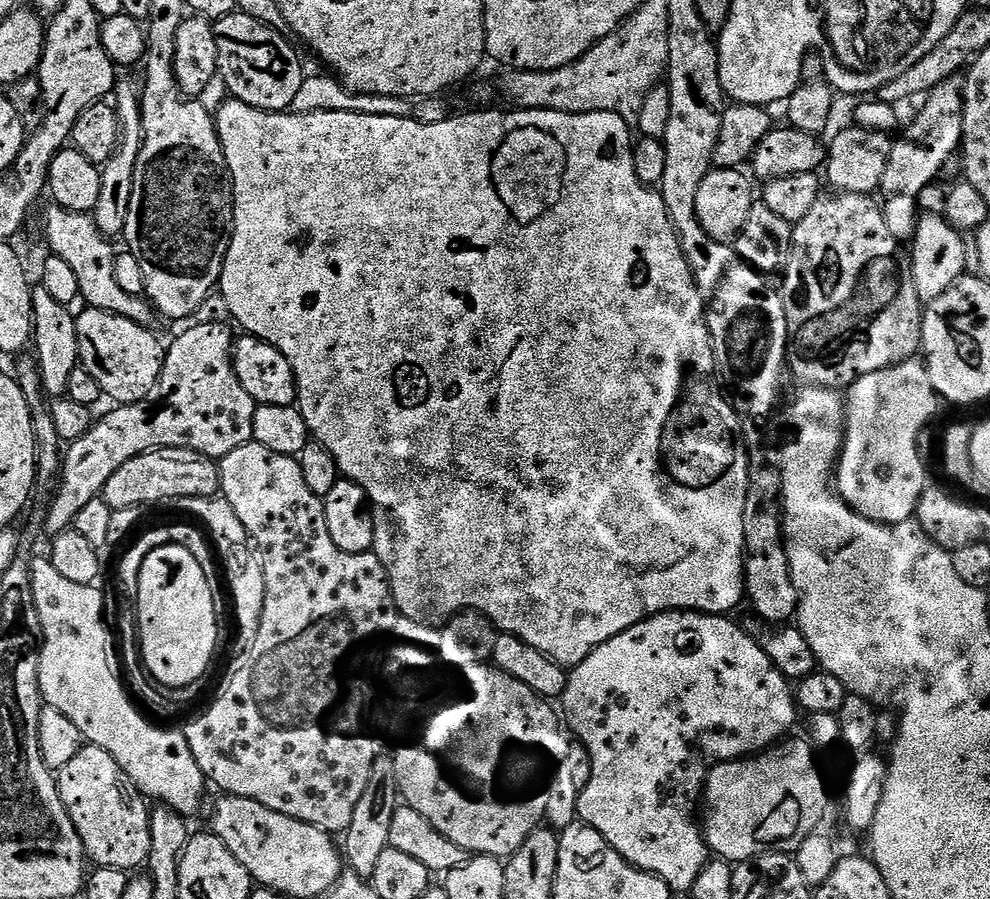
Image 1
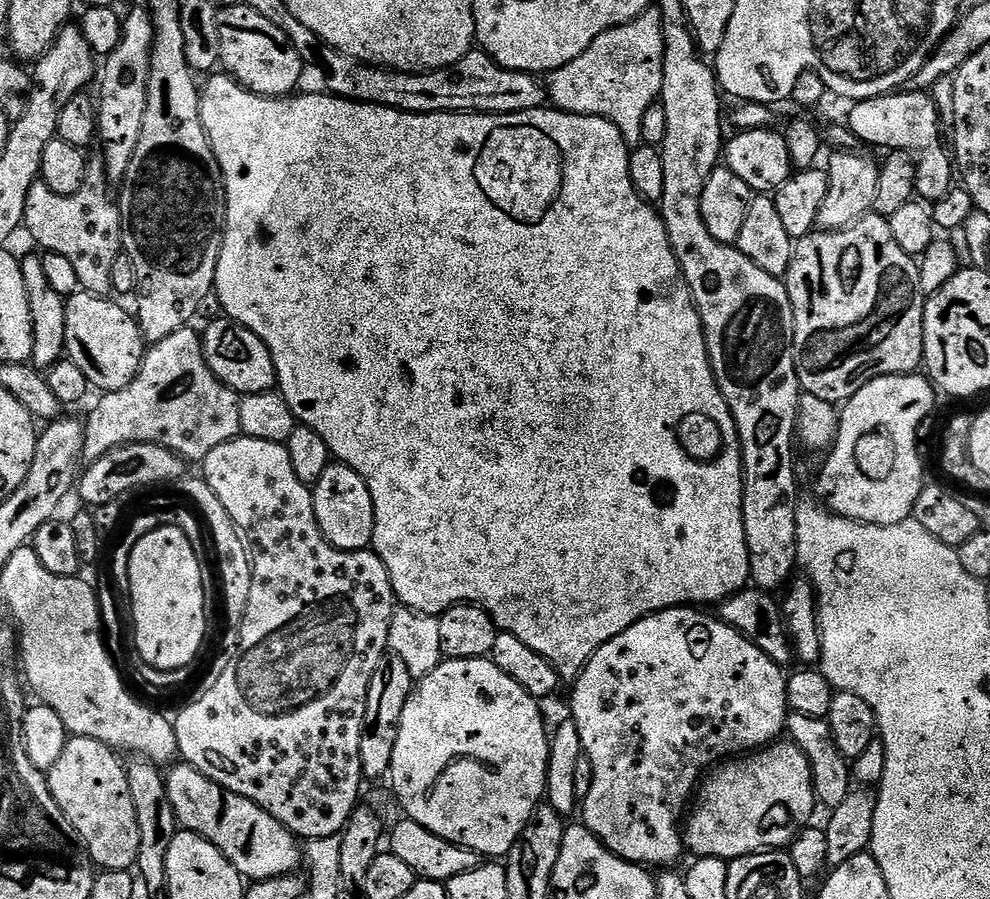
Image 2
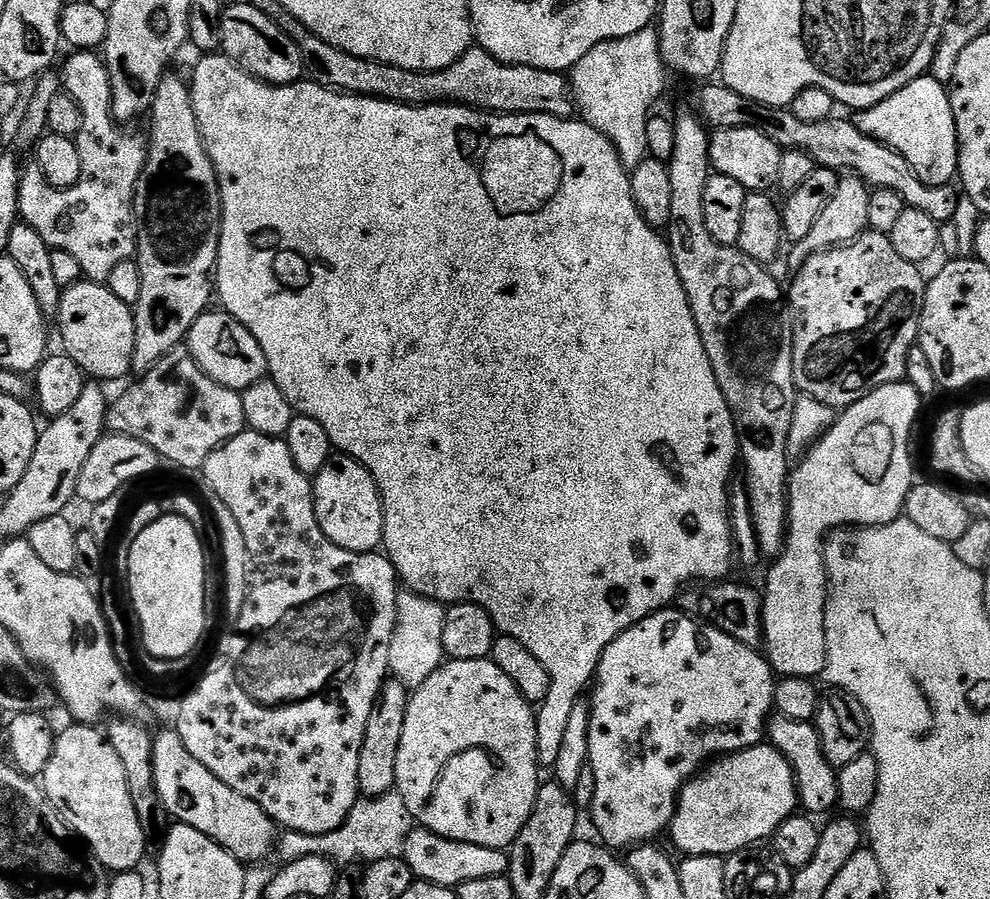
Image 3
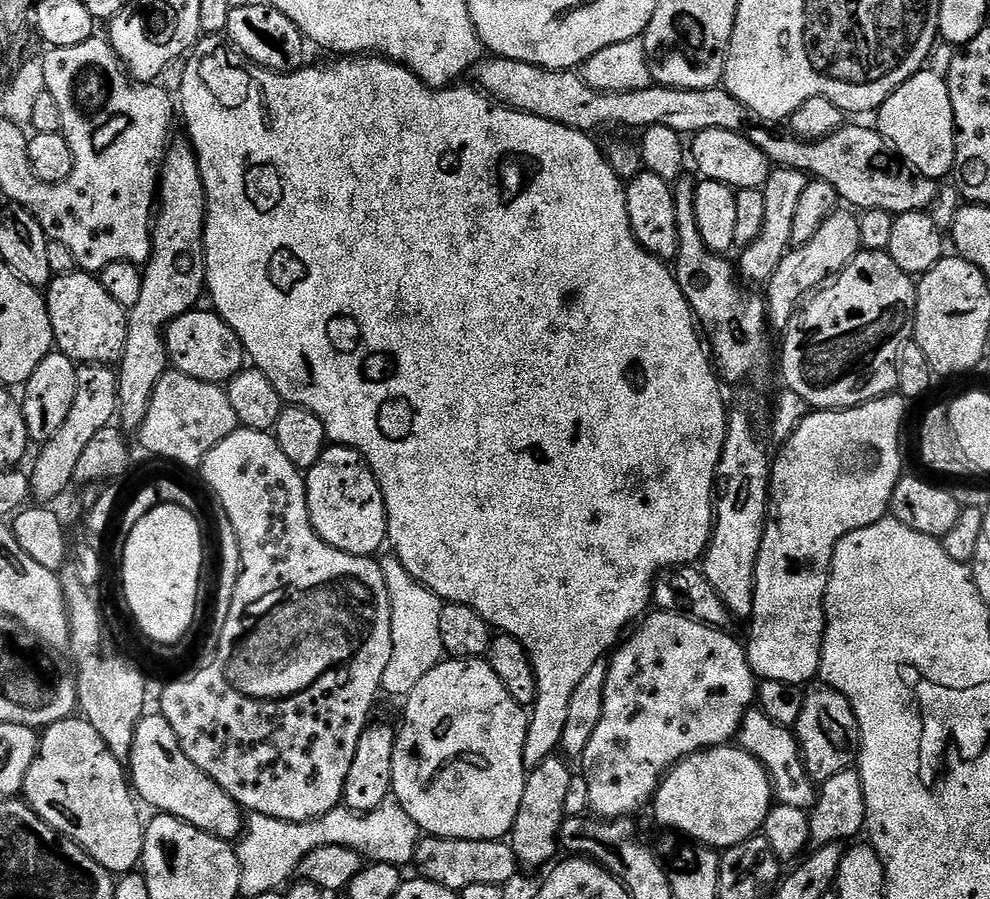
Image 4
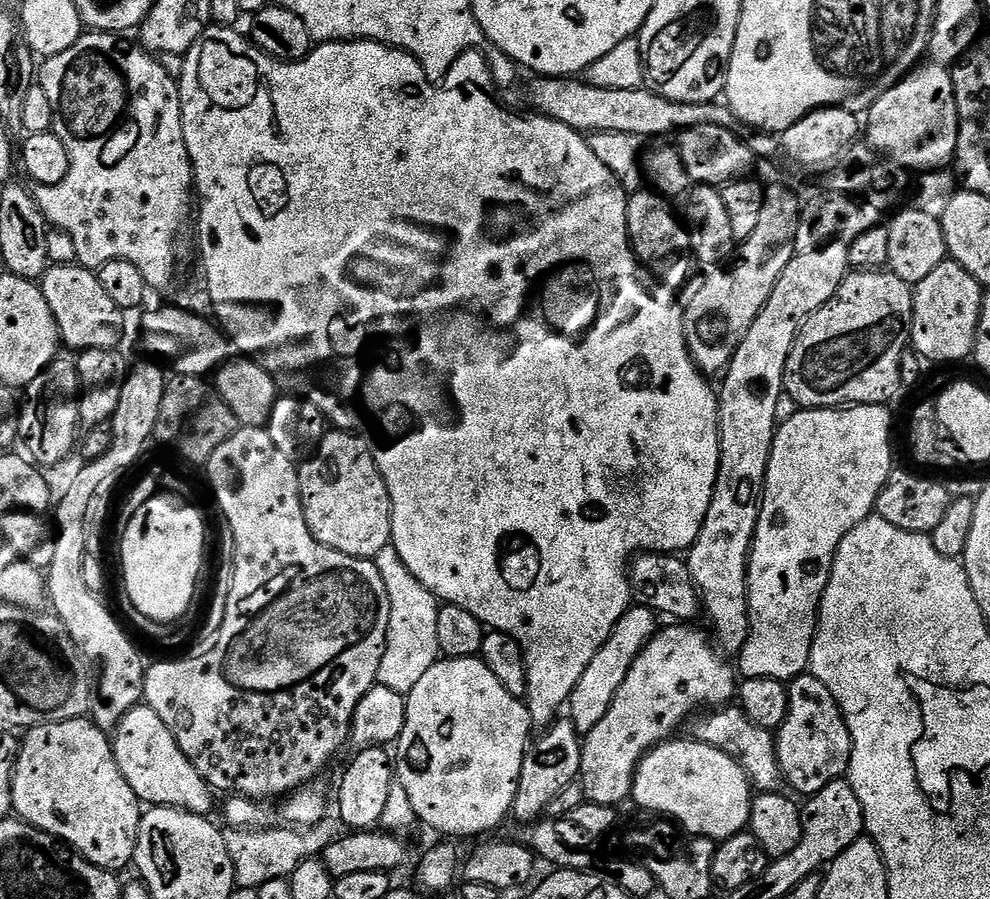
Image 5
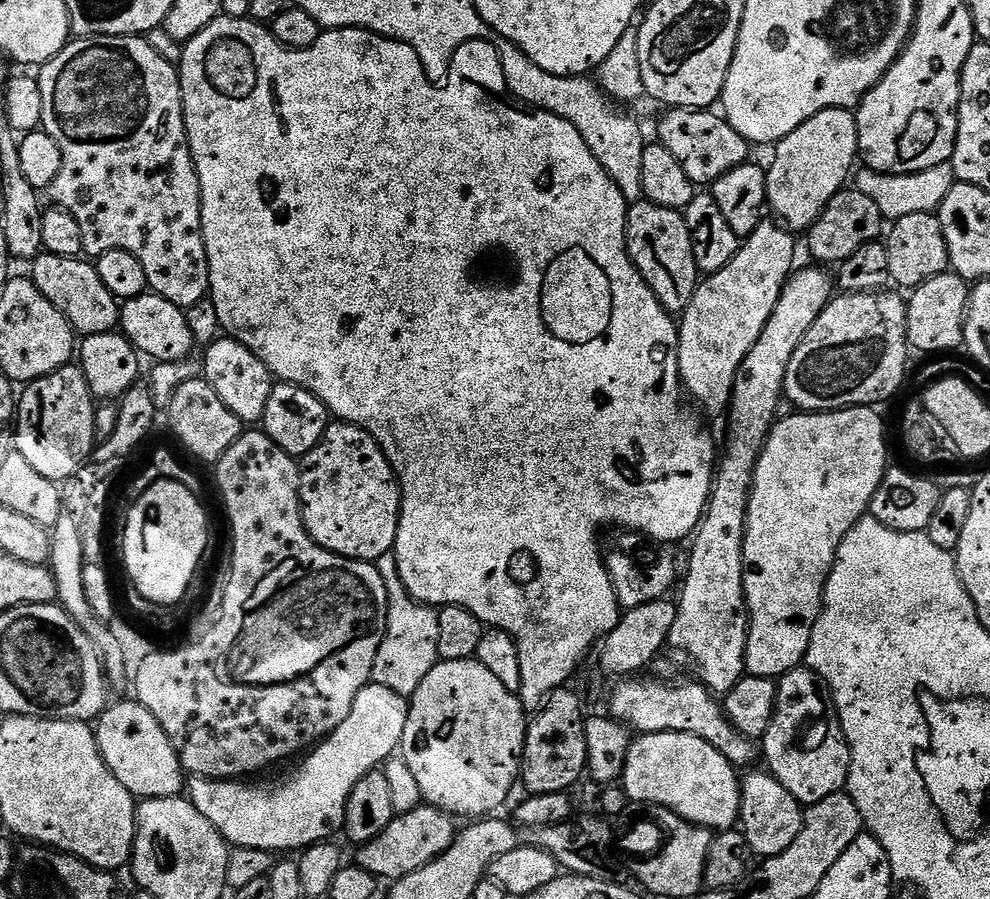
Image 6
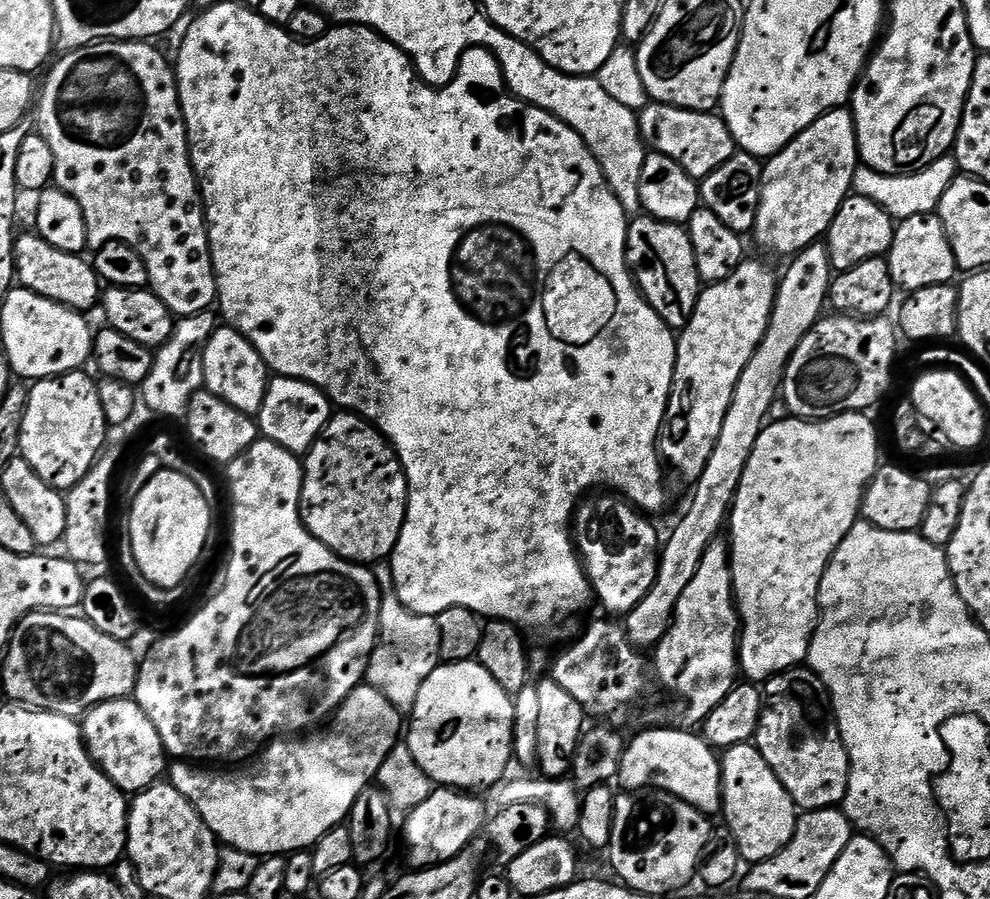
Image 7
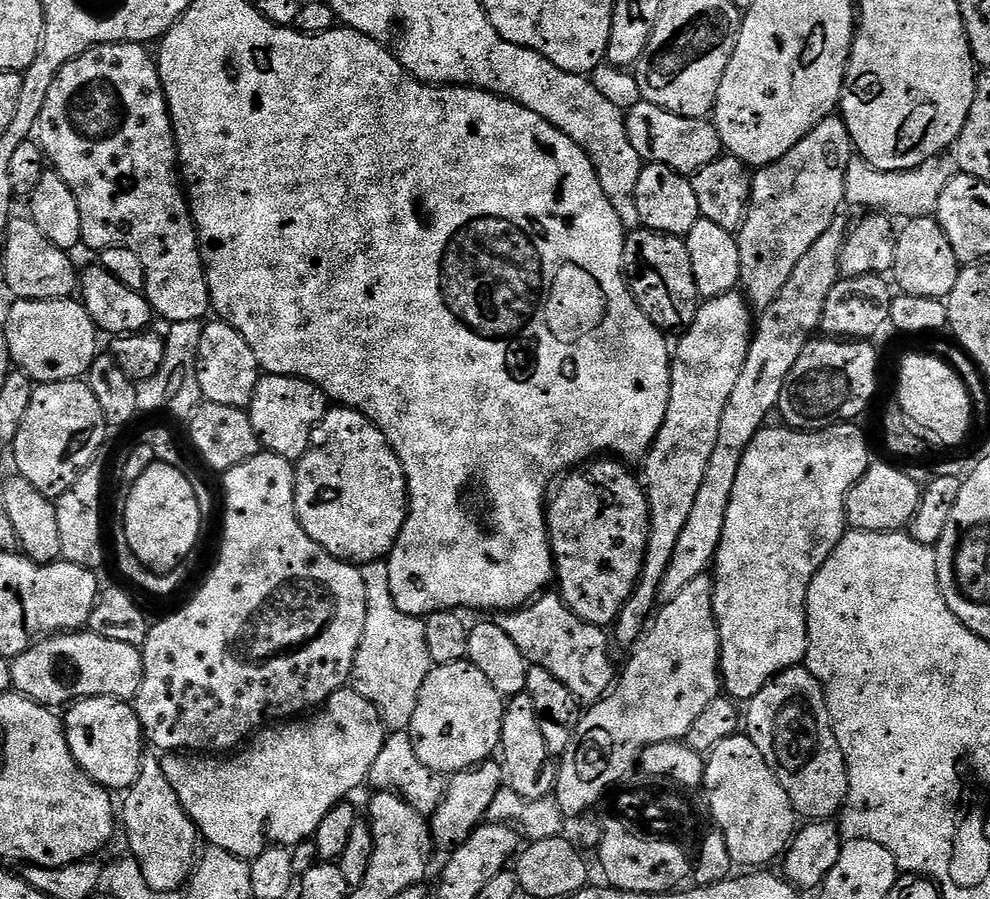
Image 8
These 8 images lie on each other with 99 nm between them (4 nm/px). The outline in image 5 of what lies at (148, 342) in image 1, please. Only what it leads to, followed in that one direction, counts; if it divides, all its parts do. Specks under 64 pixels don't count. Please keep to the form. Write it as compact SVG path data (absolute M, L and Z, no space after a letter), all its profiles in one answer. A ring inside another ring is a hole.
M61 264L49 267L39 281L46 303L50 305L50 314L58 322L63 347L76 348L77 353L86 350L115 348L119 349L120 339L124 336L125 313L106 295L99 275L91 268L82 268L76 264Z

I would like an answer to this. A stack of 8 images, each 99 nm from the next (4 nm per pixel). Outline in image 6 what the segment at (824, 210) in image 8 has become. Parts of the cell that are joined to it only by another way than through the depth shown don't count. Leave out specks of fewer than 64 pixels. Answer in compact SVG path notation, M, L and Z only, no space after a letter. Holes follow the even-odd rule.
M827 108L802 122L794 134L786 134L775 145L772 165L767 165L767 207L771 215L791 233L807 233L822 210L826 210L830 198L849 183L856 160L858 164L859 150L856 117L849 109Z

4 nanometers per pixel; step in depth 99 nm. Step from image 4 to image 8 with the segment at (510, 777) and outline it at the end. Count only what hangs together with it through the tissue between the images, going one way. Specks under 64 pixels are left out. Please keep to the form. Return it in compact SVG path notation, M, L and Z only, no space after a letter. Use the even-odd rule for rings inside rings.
M461 662L459 664L441 664L433 667L425 679L425 684L418 694L417 709L414 710L413 720L410 727L410 735L412 737L412 745L418 754L418 758L422 762L426 762L426 766L430 766L430 770L441 774L451 774L453 772L465 772L467 768L473 768L475 764L481 764L484 760L495 757L500 747L500 735L502 734L502 718L504 717L504 709L506 707L505 697L498 694L498 690L494 690L494 686L490 686L490 682L486 682L486 674L482 674L482 670L478 670L473 664Z

